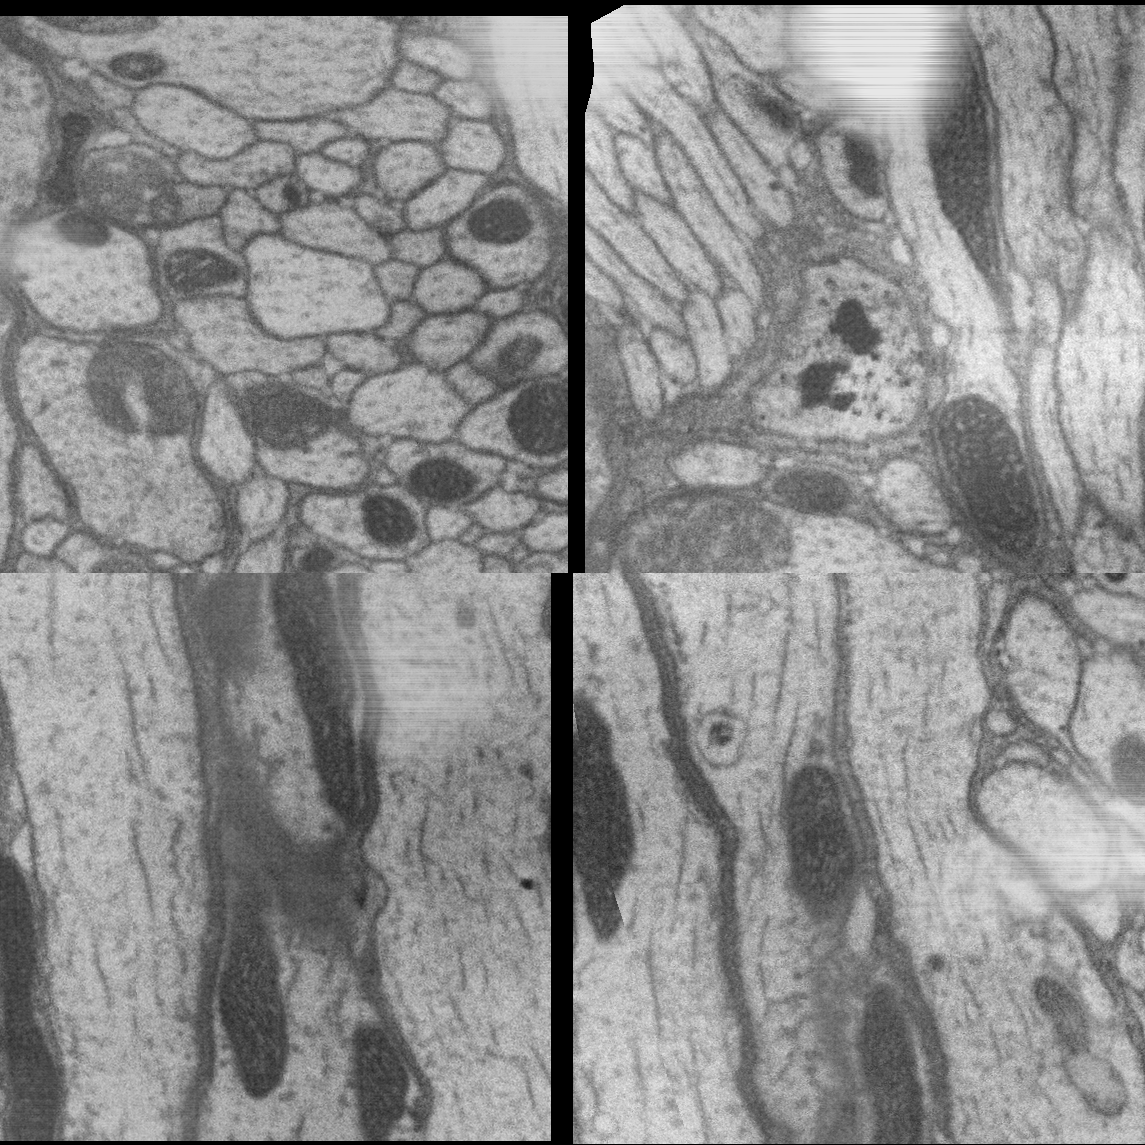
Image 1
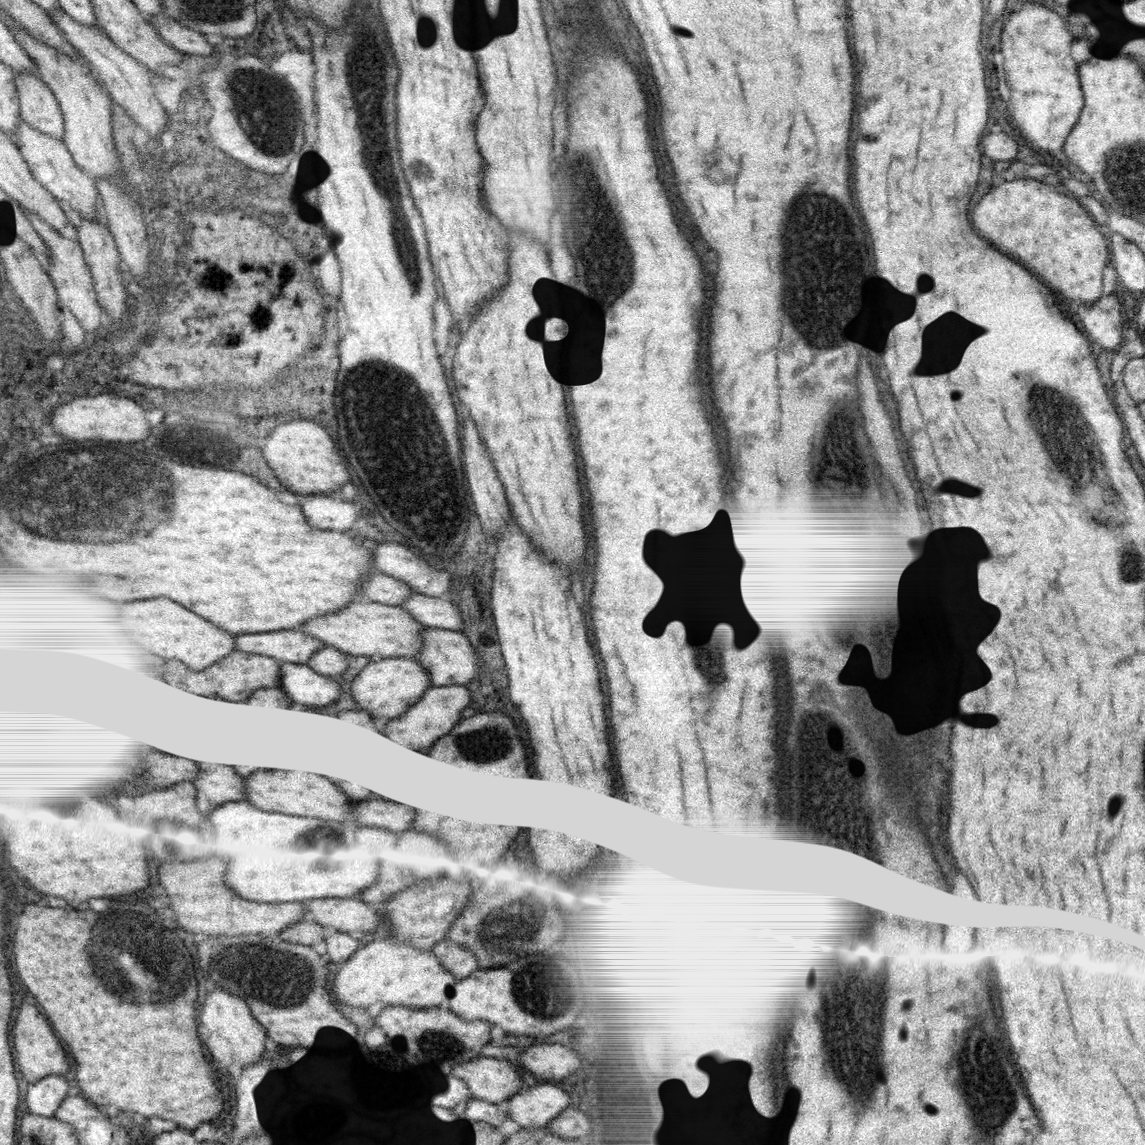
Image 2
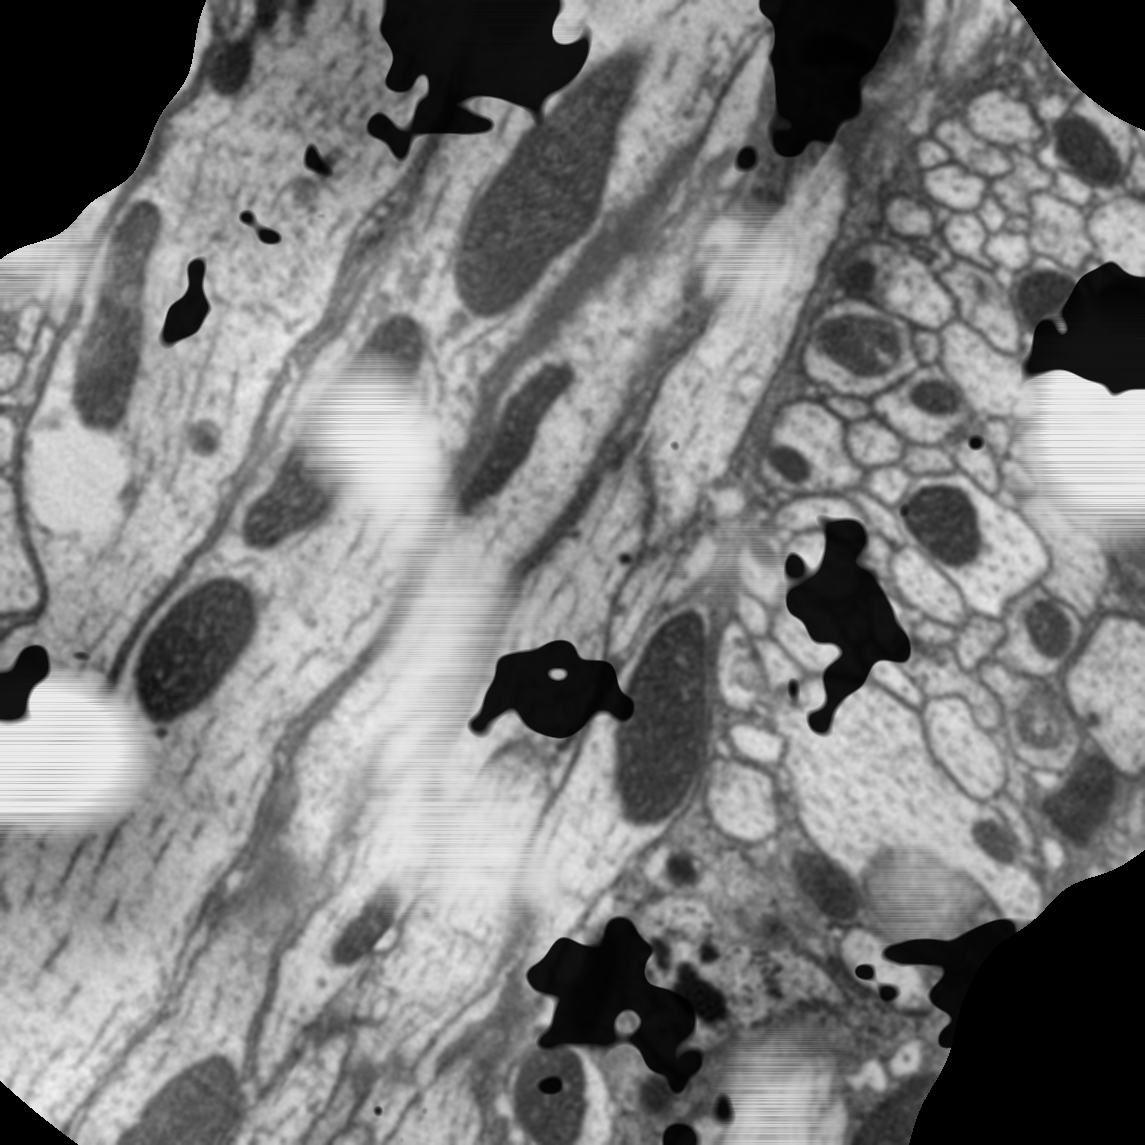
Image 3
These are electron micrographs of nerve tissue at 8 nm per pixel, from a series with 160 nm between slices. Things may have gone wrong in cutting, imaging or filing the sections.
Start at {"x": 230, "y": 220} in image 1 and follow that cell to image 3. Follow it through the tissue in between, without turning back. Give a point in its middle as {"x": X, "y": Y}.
{"x": 978, "y": 640}

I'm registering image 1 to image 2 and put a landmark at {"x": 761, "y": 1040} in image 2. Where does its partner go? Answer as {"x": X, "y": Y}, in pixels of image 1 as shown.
{"x": 162, "y": 990}

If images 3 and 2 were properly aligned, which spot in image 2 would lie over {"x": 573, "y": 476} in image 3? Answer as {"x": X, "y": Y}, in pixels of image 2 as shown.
{"x": 632, "y": 644}

